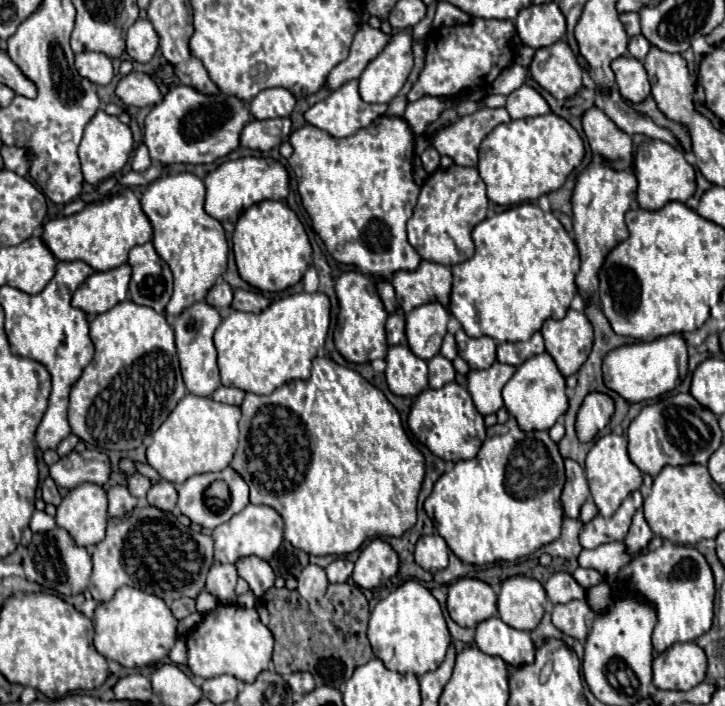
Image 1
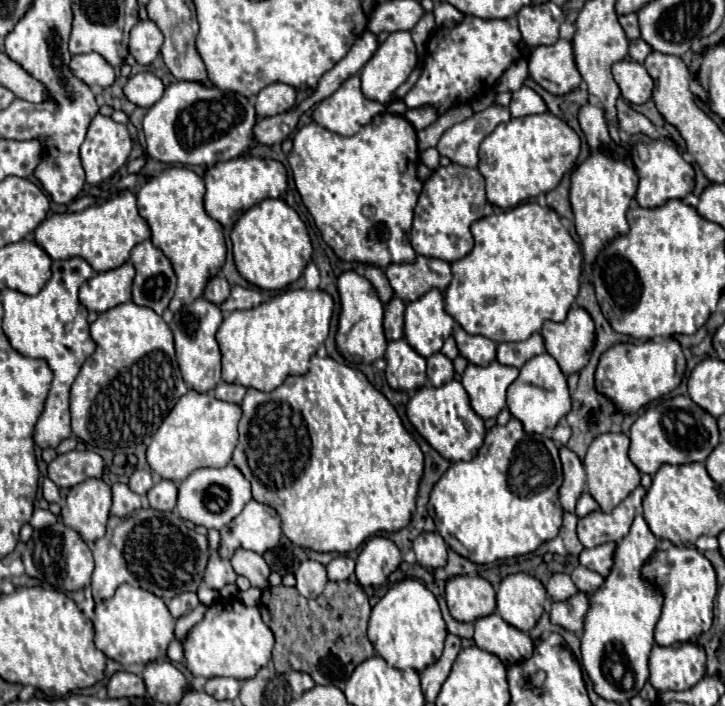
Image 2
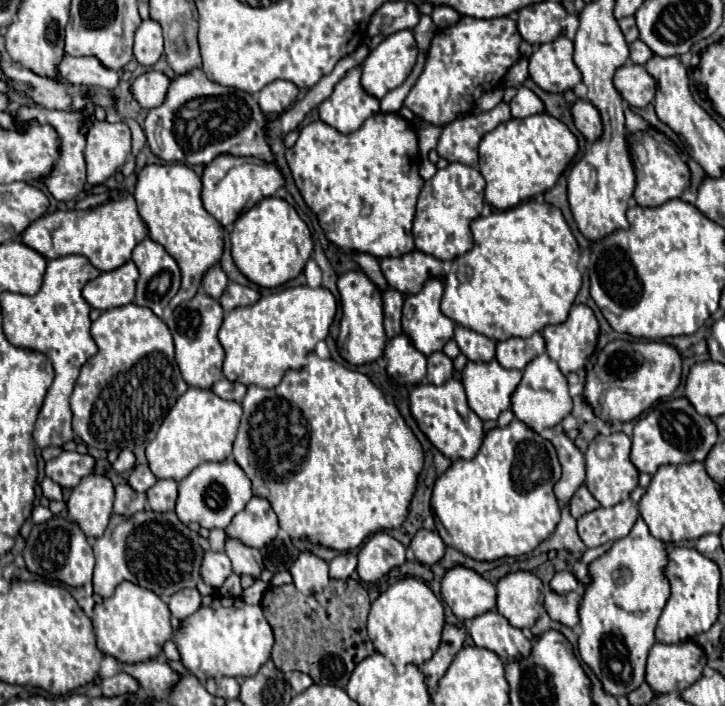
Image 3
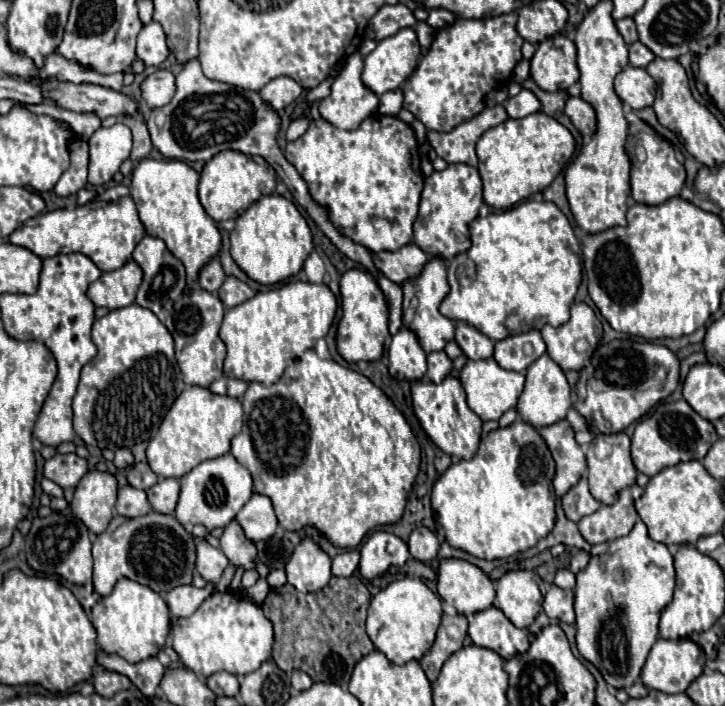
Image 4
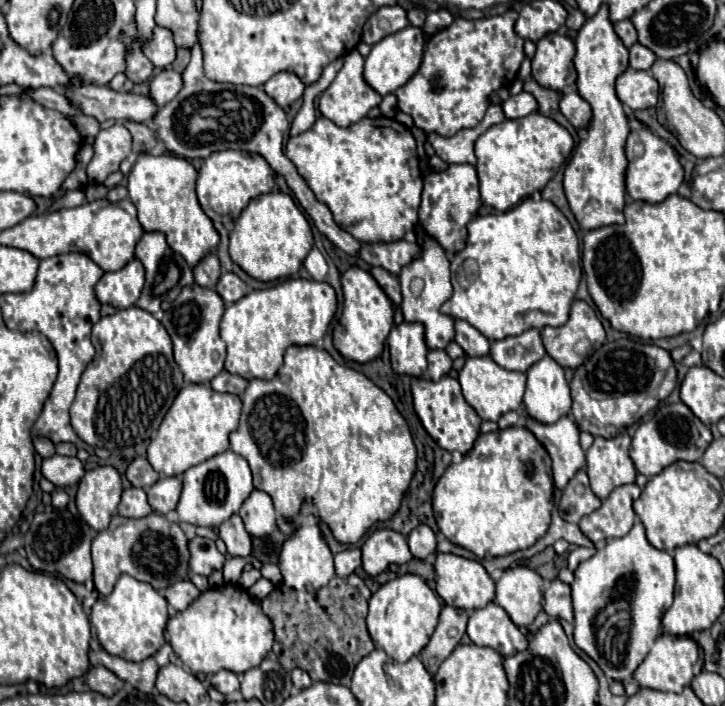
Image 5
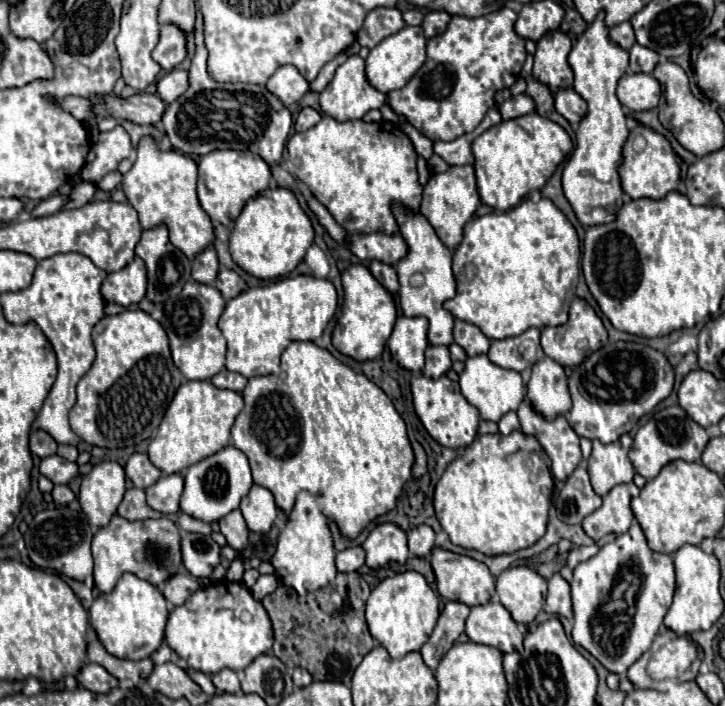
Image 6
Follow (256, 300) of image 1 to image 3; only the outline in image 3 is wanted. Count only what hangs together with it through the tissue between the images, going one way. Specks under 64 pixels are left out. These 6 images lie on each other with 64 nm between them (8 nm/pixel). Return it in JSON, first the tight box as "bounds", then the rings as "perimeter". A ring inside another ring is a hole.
{"bounds":[220,282,260,312],"perimeter":[[[228,282],[224,294],[220,296],[220,304],[222,308],[228,312],[232,308],[244,306],[244,304],[252,304],[252,300],[258,300],[260,294],[248,286],[242,286],[238,282]]]}

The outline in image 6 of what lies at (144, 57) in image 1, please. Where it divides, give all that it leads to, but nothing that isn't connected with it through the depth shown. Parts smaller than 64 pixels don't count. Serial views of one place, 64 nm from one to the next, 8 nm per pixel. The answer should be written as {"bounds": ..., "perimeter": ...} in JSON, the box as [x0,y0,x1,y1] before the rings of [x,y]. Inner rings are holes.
{"bounds":[152,24,186,64],"perimeter":[[[164,24],[160,44],[154,48],[152,58],[158,64],[182,64],[186,58],[186,32],[174,24]]]}

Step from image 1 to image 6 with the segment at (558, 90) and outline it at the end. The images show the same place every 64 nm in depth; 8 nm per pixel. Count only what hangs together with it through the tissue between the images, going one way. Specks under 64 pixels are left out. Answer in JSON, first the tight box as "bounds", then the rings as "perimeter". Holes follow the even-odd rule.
{"bounds":[534,30,572,88],"perimeter":[[[560,30],[546,32],[538,40],[534,54],[534,78],[550,88],[570,88],[572,86],[572,68],[568,66],[568,52],[572,40]]]}

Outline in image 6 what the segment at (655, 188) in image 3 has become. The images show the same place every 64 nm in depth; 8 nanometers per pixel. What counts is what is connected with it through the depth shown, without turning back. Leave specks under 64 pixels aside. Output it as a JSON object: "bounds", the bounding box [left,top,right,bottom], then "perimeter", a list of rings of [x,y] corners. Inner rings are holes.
{"bounds":[618,125,680,198],"perimeter":[[[639,125],[632,130],[623,146],[623,160],[618,168],[622,188],[630,198],[664,198],[668,192],[676,190],[680,180],[678,158],[670,146],[670,142],[648,126]]]}

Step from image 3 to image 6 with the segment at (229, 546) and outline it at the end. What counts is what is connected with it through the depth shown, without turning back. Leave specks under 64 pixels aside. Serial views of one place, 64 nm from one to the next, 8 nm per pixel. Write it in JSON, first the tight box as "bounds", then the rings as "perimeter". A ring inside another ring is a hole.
{"bounds":[220,510,248,550],"perimeter":[[[232,510],[230,514],[226,514],[220,520],[220,532],[226,536],[228,544],[236,550],[244,550],[246,542],[248,542],[248,528],[244,522],[244,516],[240,510]]]}

